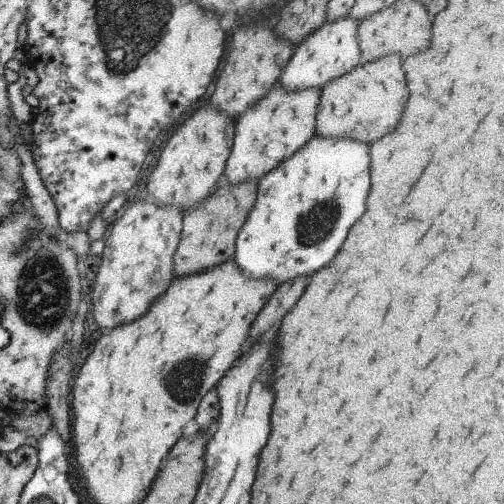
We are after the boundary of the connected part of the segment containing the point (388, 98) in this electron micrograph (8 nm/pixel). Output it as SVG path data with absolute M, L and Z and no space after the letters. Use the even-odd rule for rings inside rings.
M395 54L385 58L365 61L327 82L318 92L319 102L315 112L315 133L321 138L353 138L369 144L389 134L397 126L405 102L407 88L403 80L401 60Z

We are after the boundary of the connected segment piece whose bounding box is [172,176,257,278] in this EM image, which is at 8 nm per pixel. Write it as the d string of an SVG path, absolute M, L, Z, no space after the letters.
M222 176L209 198L182 212L180 239L173 254L172 276L183 278L201 270L209 270L232 258L237 232L255 202L256 182L249 178L237 186L229 186Z

